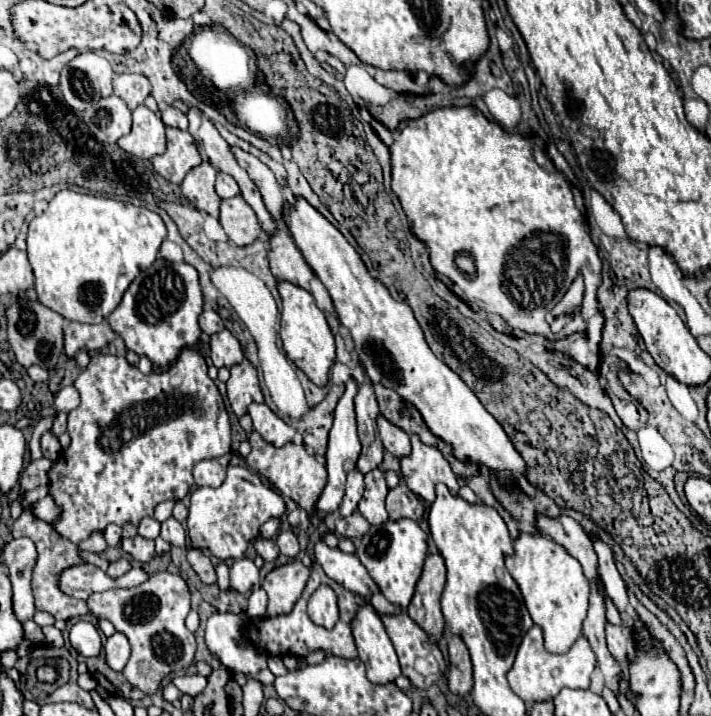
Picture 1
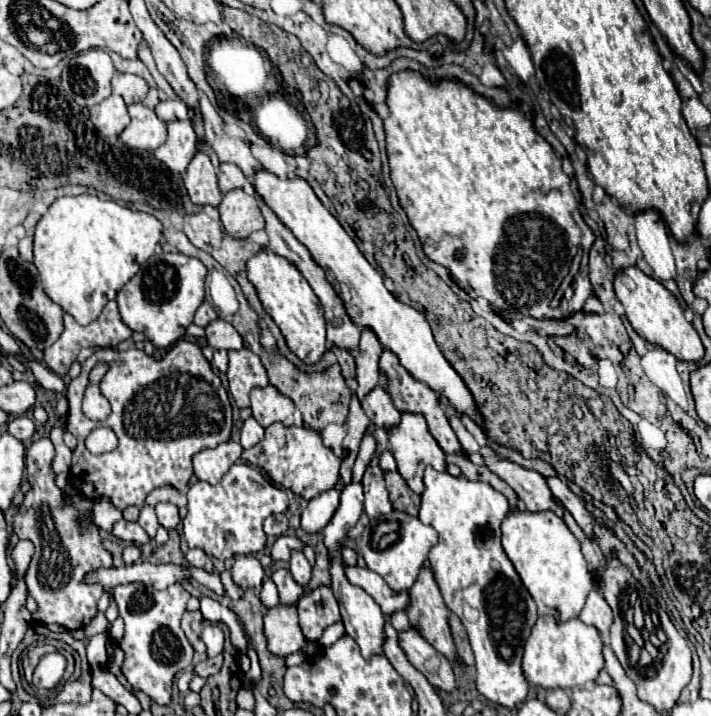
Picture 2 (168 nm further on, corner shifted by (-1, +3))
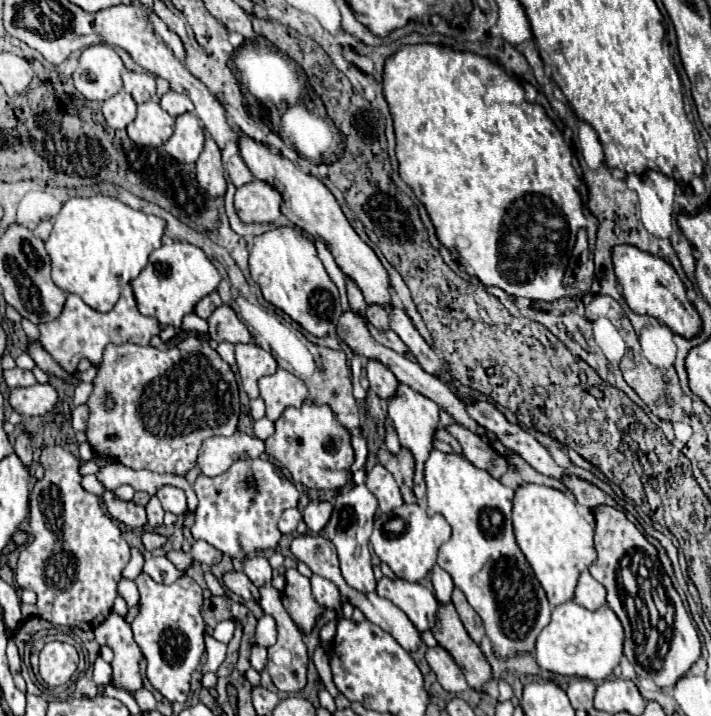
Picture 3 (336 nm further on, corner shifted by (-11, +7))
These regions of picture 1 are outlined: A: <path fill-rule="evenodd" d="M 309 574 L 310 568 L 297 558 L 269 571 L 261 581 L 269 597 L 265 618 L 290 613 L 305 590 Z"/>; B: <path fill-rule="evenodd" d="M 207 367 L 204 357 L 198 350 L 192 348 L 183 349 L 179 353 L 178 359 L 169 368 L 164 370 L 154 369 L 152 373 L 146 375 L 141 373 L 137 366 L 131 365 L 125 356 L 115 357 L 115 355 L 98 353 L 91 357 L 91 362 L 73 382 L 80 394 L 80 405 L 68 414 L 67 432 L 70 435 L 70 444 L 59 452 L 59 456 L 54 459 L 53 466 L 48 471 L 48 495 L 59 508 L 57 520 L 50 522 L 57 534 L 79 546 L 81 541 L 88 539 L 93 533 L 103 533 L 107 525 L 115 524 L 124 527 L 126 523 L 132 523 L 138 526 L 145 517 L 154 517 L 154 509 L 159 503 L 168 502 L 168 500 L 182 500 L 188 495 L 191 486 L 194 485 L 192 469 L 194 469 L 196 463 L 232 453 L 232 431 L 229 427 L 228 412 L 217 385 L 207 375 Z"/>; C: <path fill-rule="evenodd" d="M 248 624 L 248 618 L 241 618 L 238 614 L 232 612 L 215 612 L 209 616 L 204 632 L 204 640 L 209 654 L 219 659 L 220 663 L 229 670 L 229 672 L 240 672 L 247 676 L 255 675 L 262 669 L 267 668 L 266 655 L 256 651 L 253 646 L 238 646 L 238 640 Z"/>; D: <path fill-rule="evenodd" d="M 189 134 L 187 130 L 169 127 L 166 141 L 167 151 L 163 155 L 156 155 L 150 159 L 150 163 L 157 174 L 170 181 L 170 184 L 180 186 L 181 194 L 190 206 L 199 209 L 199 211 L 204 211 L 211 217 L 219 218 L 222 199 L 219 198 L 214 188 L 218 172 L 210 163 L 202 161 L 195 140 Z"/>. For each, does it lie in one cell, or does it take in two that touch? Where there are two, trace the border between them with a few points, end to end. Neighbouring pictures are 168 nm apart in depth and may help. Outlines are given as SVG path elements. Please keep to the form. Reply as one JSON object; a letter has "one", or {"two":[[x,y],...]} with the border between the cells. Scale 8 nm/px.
{"A":"one","B":"one","C":"one","D":{"two":[[202,161],[182,179],[180,185]]}}

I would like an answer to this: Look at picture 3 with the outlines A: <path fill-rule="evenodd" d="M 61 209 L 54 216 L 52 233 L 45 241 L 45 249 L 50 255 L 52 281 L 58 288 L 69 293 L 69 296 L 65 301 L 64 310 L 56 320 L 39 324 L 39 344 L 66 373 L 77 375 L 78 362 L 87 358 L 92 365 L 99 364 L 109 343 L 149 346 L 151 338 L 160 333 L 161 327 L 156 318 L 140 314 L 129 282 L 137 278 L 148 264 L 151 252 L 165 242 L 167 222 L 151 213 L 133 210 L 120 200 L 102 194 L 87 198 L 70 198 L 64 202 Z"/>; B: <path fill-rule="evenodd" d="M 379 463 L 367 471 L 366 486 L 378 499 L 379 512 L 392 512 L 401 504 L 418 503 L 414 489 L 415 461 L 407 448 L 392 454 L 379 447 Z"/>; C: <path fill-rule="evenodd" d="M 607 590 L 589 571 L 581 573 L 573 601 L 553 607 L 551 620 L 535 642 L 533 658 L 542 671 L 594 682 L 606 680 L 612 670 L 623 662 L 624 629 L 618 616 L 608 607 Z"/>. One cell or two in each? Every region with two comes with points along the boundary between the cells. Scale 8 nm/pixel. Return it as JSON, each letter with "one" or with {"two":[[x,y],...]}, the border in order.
{"A":{"two":[[128,285],[123,287],[115,304],[105,312],[93,309],[75,293],[69,294]]},"B":{"two":[[378,463],[381,463],[391,473],[399,488],[403,502]]},"C":{"two":[[573,601],[592,611],[599,607],[607,607]]}}

